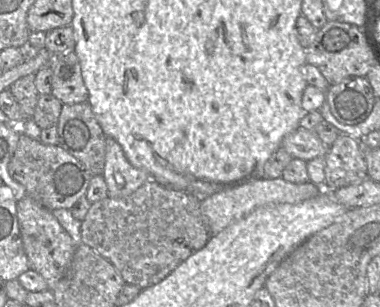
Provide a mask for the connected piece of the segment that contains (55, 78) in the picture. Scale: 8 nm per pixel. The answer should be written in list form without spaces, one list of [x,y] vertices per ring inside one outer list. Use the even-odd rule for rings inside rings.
[[[75,51],[55,56],[50,64],[52,95],[63,104],[73,105],[88,101],[88,90],[84,84],[79,58]]]

